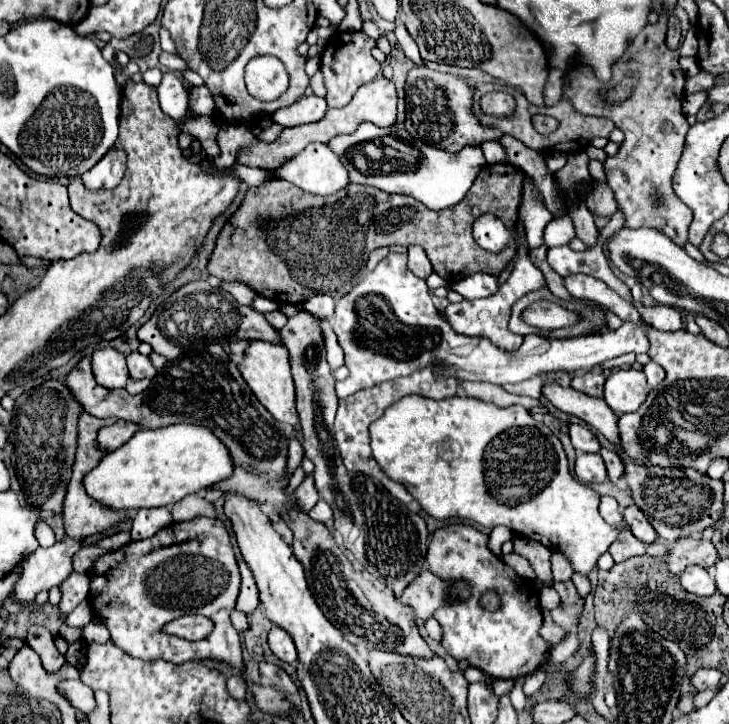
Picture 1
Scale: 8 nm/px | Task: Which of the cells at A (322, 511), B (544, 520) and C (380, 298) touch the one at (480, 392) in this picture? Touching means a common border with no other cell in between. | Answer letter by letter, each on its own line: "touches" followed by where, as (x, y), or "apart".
A: apart
B: touches (497, 405)
C: touches (484, 381)

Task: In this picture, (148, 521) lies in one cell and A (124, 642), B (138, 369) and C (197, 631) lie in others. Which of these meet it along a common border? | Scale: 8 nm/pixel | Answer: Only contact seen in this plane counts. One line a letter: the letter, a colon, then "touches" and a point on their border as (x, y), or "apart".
A: touches (154, 534)
B: apart
C: apart

